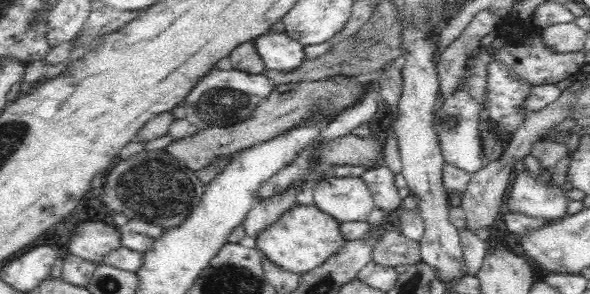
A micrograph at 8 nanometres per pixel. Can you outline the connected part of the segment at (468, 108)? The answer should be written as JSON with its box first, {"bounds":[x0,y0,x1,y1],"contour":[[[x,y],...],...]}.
{"bounds":[433,45,488,175],"contour":[[[478,45],[470,53],[470,57],[466,59],[466,67],[464,67],[464,73],[460,77],[460,83],[458,83],[456,91],[445,100],[439,110],[433,115],[433,125],[443,159],[446,163],[452,164],[452,166],[458,167],[470,175],[485,167],[486,163],[484,151],[482,150],[482,133],[480,133],[479,125],[482,104],[475,97],[472,97],[469,89],[465,87],[469,76],[467,71],[473,66],[473,61],[480,50],[488,50],[488,47],[484,48],[484,46]]]}

